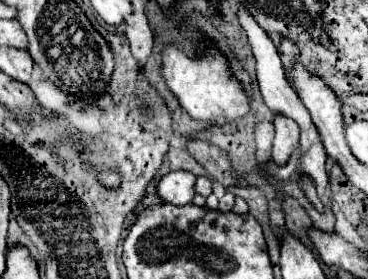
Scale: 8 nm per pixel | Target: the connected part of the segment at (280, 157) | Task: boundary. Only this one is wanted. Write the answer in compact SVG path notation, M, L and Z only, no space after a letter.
M283 114L275 116L273 126L275 126L275 138L271 158L275 164L283 166L287 164L293 150L299 146L299 126L297 122L291 122L291 118L285 118Z

